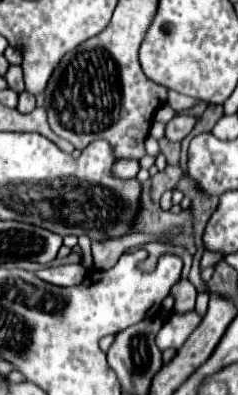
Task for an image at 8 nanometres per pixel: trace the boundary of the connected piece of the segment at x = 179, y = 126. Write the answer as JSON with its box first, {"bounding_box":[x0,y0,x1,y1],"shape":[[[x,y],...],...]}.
{"bounding_box":[165,114,197,142],"shape":[[[177,114],[171,122],[167,122],[165,138],[171,140],[171,142],[181,142],[191,132],[195,122],[197,122],[195,116],[181,116],[181,114]]]}

